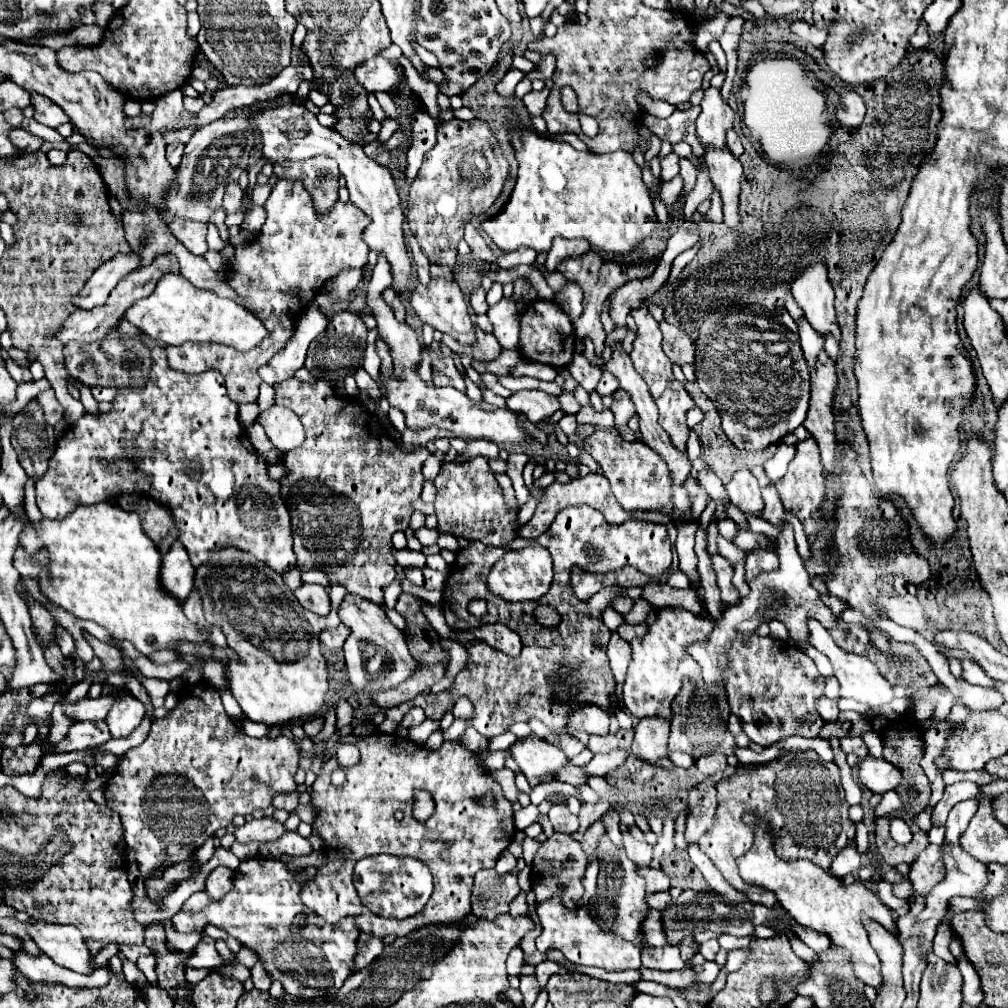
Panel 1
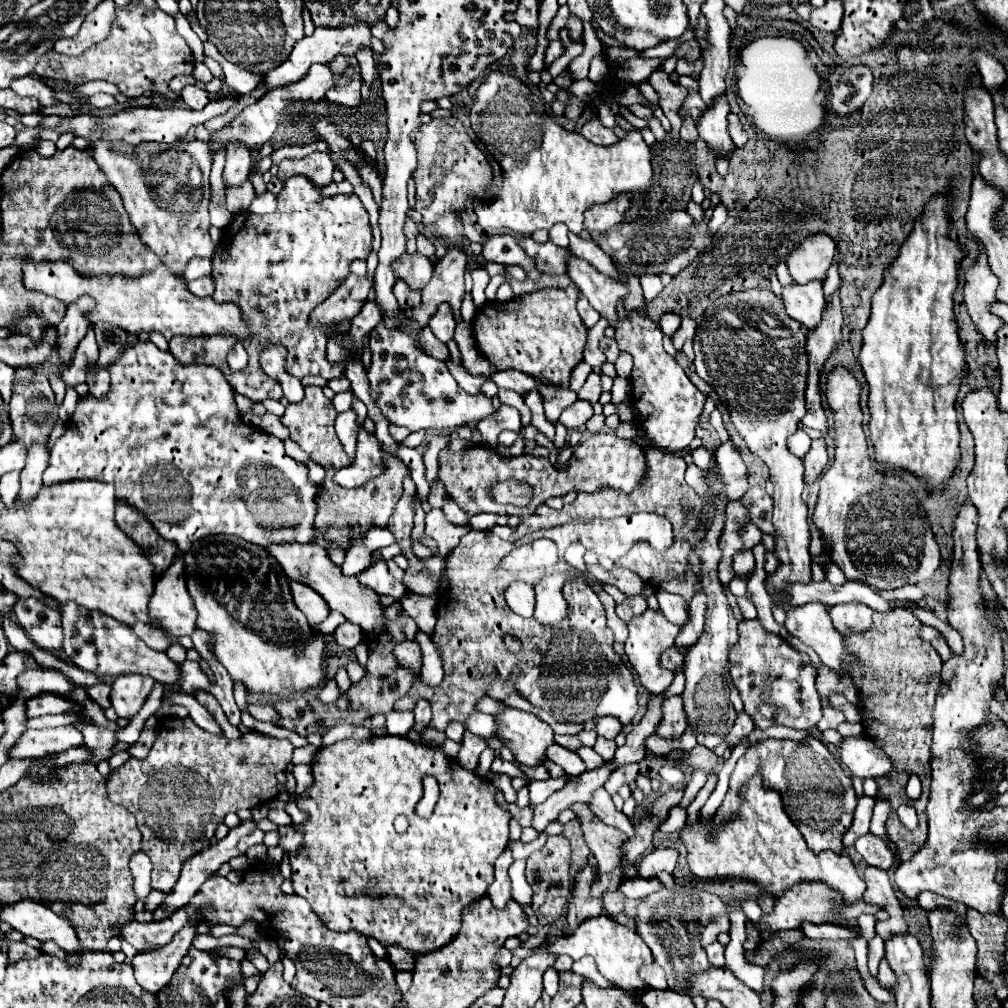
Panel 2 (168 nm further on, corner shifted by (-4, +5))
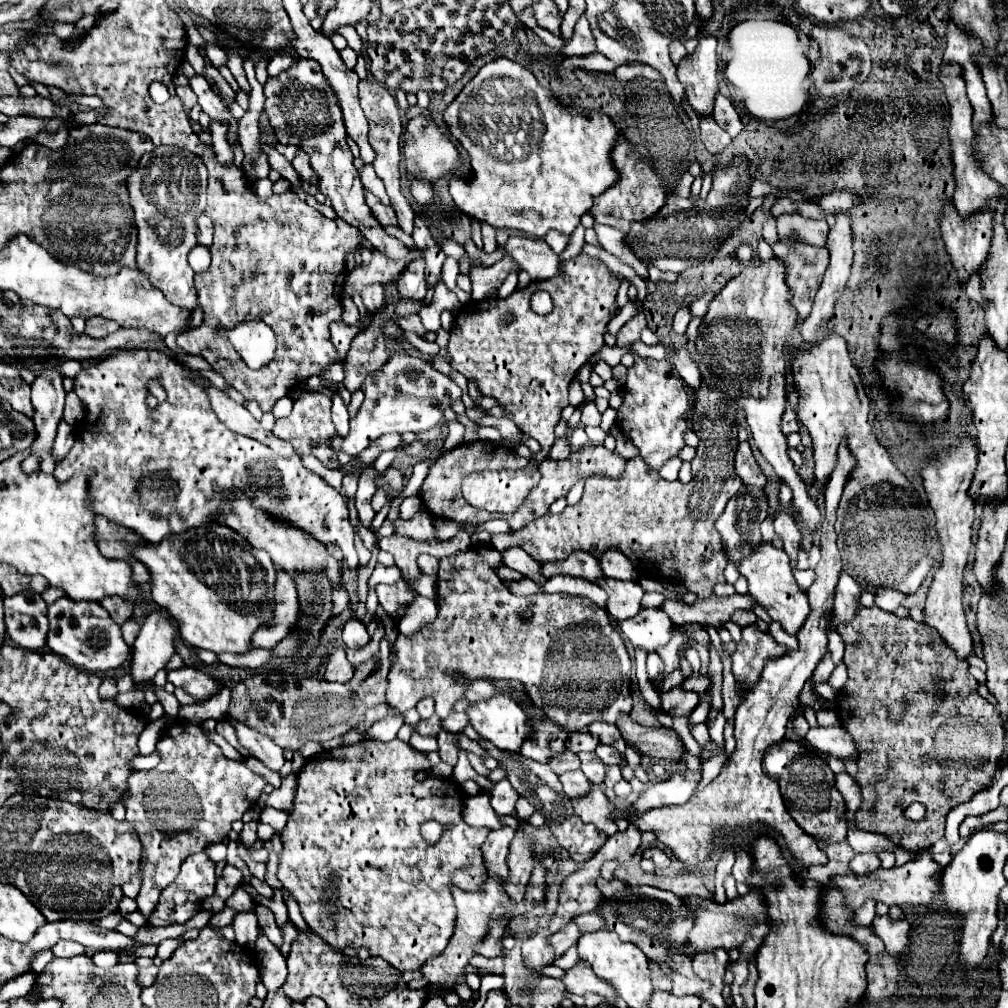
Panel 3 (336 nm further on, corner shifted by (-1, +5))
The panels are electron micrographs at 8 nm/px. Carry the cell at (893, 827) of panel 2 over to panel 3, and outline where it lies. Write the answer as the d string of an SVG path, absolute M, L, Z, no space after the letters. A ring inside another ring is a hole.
M861 606L849 624L837 624L835 630L845 640L843 662L849 670L849 680L837 694L835 712L841 720L841 726L851 734L859 752L859 772L855 782L861 788L861 806L855 816L855 826L865 832L883 834L897 848L909 850L911 854L921 854L943 836L947 812L953 806L965 802L953 800L953 780L951 784L943 782L947 788L941 788L941 774L953 774L953 768L945 770L945 766L959 766L963 770L977 766L971 748L985 750L987 762L999 762L1005 746L1005 728L1001 716L993 704L979 696L979 684L969 674L969 664L965 660L957 660L957 656L945 648L945 642L935 628L929 628L927 624L915 622L911 618L897 618L877 606ZM933 676L941 676L941 682L947 684L947 700L941 696L941 692L937 692L939 684L933 684ZM913 802L921 802L927 810L921 822L913 822L903 816L905 808Z

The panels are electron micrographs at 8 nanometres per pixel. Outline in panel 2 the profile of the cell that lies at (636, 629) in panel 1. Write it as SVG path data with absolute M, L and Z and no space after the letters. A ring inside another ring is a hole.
M636 596L636 598L626 598L622 604L616 606L616 614L620 620L624 620L628 624L628 620L640 616L640 612L644 612L646 606L646 598L644 596Z

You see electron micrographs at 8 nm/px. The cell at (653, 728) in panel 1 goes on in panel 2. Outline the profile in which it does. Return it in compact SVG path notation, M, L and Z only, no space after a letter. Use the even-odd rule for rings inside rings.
M672 696L662 702L662 720L656 726L660 738L680 738L686 730L686 714L682 710L682 698Z

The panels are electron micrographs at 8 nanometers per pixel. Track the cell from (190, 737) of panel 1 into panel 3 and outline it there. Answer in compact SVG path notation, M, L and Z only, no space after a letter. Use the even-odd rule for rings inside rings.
M177 722L165 730L157 742L161 762L151 772L133 772L129 778L129 798L125 798L127 820L137 828L143 844L143 884L139 890L137 908L149 918L161 890L169 886L179 872L185 856L201 852L207 844L221 842L235 820L251 808L263 786L263 776L251 772L245 764L223 756L221 748L213 744L199 726Z

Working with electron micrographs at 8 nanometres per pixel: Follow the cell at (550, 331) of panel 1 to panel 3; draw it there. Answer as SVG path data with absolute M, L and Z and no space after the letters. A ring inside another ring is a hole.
M577 254L575 258L567 260L561 264L559 276L553 276L549 280L539 280L531 282L525 288L519 288L513 292L509 298L489 298L481 302L467 302L465 306L459 308L451 336L449 336L449 346L447 354L451 358L451 366L461 372L467 380L475 380L481 396L495 398L501 408L509 414L509 418L517 424L517 428L529 436L533 436L539 444L541 450L529 458L529 464L523 468L523 472L529 476L529 480L539 478L539 468L541 460L547 458L549 448L555 442L555 426L561 420L561 410L569 404L567 400L567 386L575 378L577 370L589 362L589 358L599 352L605 346L605 334L607 334L607 324L619 314L619 306L615 302L619 290L619 278L607 270L603 262L597 258L591 258L587 254ZM537 290L545 290L553 298L553 310L545 316L539 316L531 310L531 294ZM511 310L515 314L515 320L509 326L501 326L501 316Z

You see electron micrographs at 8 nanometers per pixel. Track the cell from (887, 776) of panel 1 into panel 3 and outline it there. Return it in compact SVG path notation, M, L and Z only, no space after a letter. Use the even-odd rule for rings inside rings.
M815 726L807 732L807 742L825 752L825 754L833 754L837 756L839 760L843 758L851 758L851 756L857 756L857 750L855 750L855 744L851 740L851 736L845 732L843 726Z

